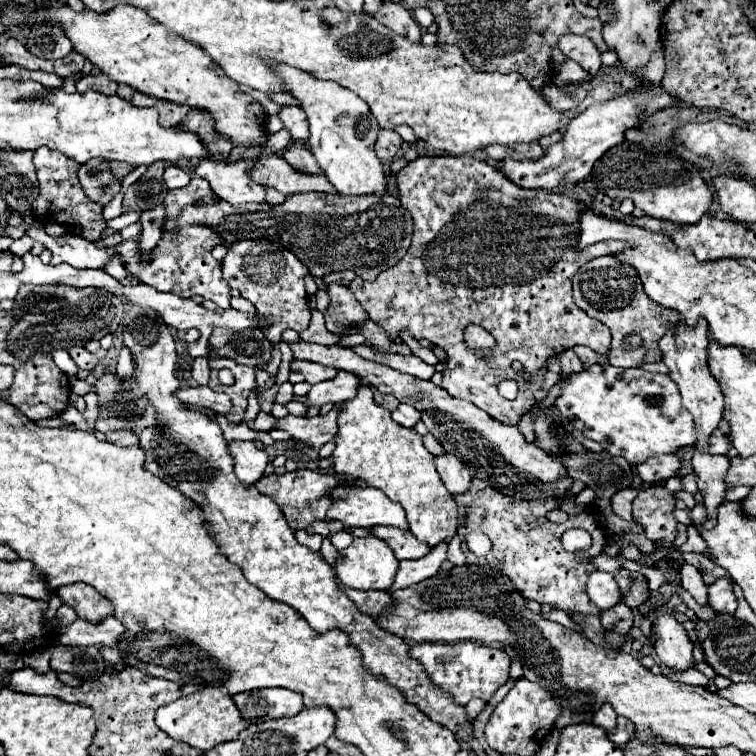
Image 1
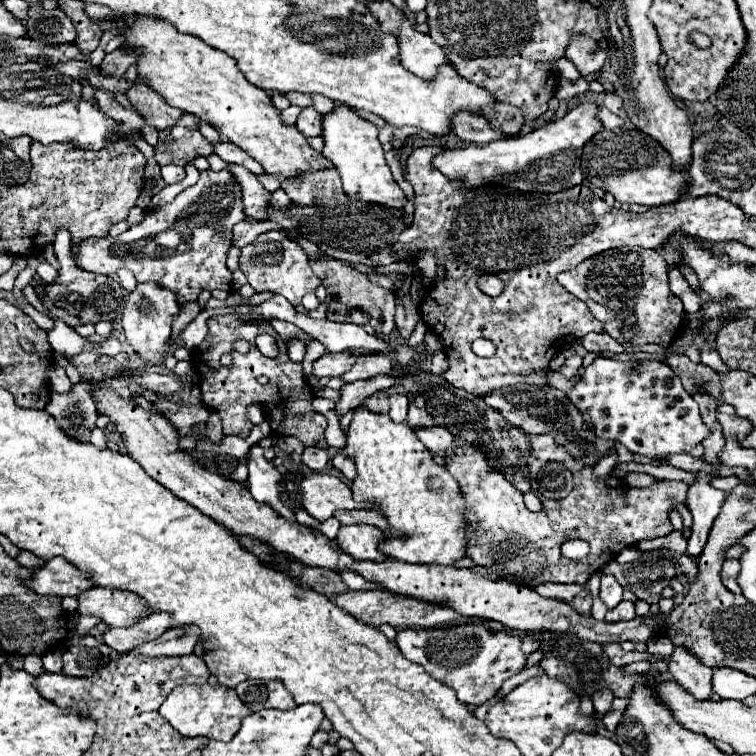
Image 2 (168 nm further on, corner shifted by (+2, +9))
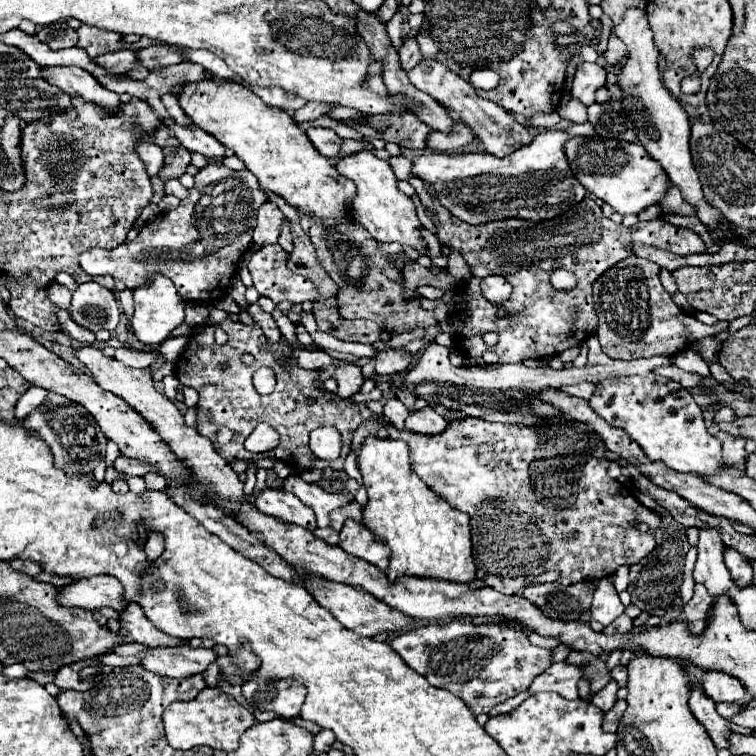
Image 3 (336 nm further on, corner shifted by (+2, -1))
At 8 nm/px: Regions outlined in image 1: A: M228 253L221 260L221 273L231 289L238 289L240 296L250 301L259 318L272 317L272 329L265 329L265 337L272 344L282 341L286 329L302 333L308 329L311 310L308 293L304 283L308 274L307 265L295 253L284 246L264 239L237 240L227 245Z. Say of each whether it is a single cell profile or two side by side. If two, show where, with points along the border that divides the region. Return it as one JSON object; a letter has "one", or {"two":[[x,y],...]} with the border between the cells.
{"A":"one"}

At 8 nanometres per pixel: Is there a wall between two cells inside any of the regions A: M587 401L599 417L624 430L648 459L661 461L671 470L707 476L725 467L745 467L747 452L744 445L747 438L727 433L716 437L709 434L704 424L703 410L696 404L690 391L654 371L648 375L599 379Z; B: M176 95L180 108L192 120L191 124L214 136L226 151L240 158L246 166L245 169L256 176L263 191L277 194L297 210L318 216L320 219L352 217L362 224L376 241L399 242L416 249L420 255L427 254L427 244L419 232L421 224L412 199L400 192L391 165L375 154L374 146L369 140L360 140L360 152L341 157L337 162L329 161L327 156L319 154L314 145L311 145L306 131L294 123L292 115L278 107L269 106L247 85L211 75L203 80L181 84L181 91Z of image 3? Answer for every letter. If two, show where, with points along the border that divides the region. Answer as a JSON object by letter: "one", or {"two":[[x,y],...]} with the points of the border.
{"A":{"two":[[720,436],[721,459],[725,466]]},"B":{"two":[[335,162],[335,169],[354,184],[354,195],[350,202],[351,216]]}}

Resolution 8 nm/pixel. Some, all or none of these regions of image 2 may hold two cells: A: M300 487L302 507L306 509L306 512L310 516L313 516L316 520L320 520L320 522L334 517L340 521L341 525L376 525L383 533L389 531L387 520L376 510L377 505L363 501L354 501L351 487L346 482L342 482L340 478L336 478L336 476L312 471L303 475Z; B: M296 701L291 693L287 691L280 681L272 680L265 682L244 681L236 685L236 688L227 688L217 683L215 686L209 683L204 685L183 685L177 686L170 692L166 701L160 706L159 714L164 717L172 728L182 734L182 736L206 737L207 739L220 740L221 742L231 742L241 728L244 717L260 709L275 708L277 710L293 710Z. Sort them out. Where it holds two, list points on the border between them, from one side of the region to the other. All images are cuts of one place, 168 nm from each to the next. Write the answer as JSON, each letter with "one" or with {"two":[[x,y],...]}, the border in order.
{"A":{"two":[[375,510],[372,508],[345,508],[337,510],[333,516]]},"B":{"two":[[235,688],[239,699],[252,711]]}}

